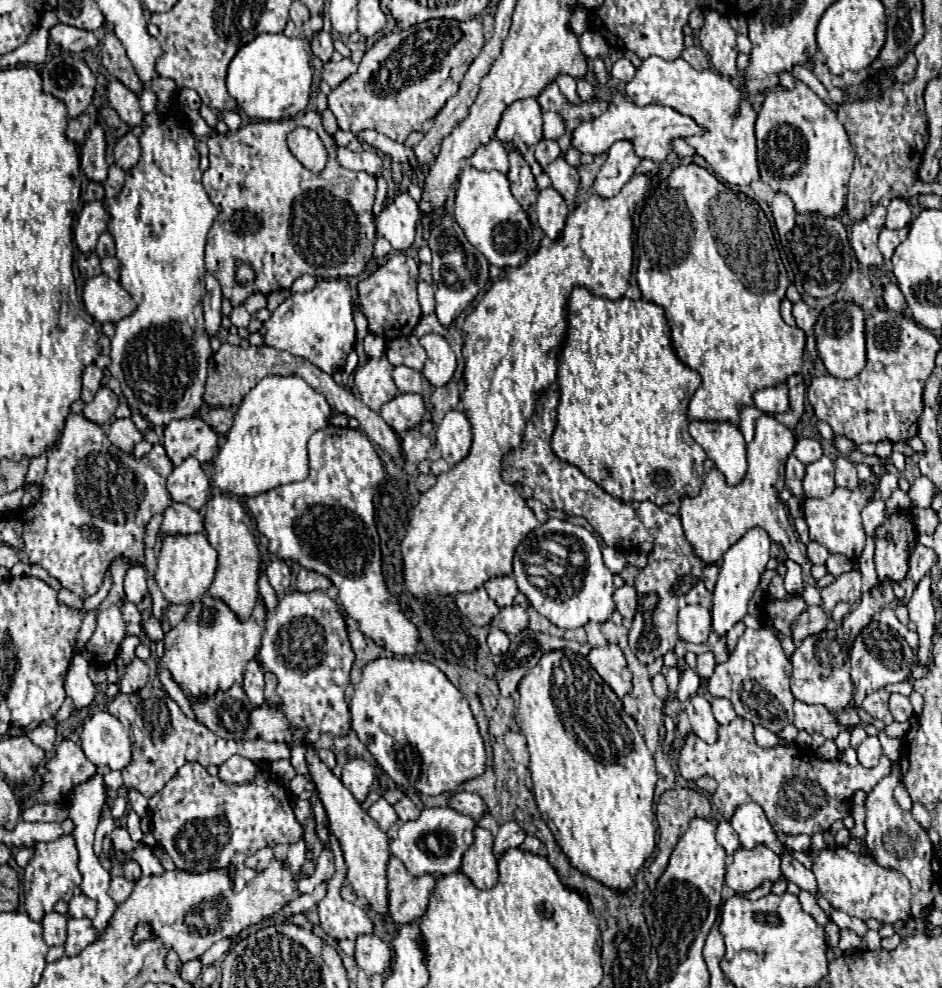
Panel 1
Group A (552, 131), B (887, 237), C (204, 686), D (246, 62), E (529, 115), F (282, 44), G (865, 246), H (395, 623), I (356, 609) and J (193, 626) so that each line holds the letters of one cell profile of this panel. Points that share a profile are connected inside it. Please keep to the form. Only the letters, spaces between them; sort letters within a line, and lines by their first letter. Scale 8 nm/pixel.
A
B
C J
D F
E
G
H I

